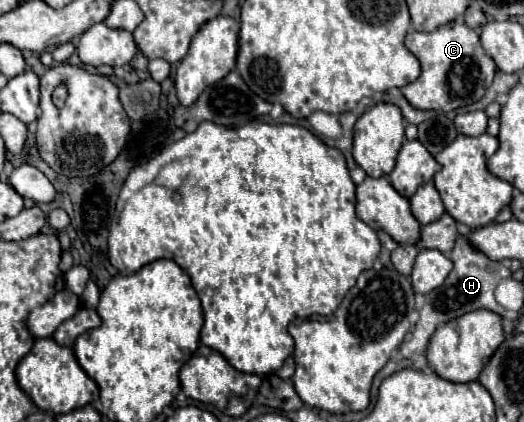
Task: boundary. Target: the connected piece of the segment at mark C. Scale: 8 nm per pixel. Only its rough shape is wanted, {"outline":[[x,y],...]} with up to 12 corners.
{"outline":[[454,20],[410,30],[418,110],[478,102],[496,74],[478,34]]}

